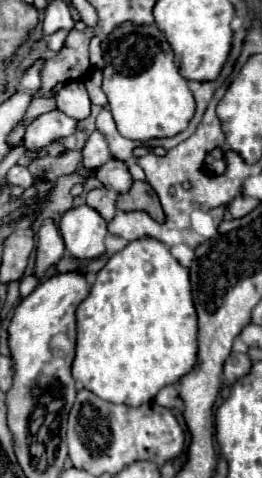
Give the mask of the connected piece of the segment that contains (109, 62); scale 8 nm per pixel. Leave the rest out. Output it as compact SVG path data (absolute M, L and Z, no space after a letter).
M124 22L124 26L116 26L116 30L102 40L102 50L102 90L108 96L108 108L122 136L148 142L186 130L194 116L194 96L188 88L188 80L178 72L172 48L160 28L154 24L136 26L134 22Z

